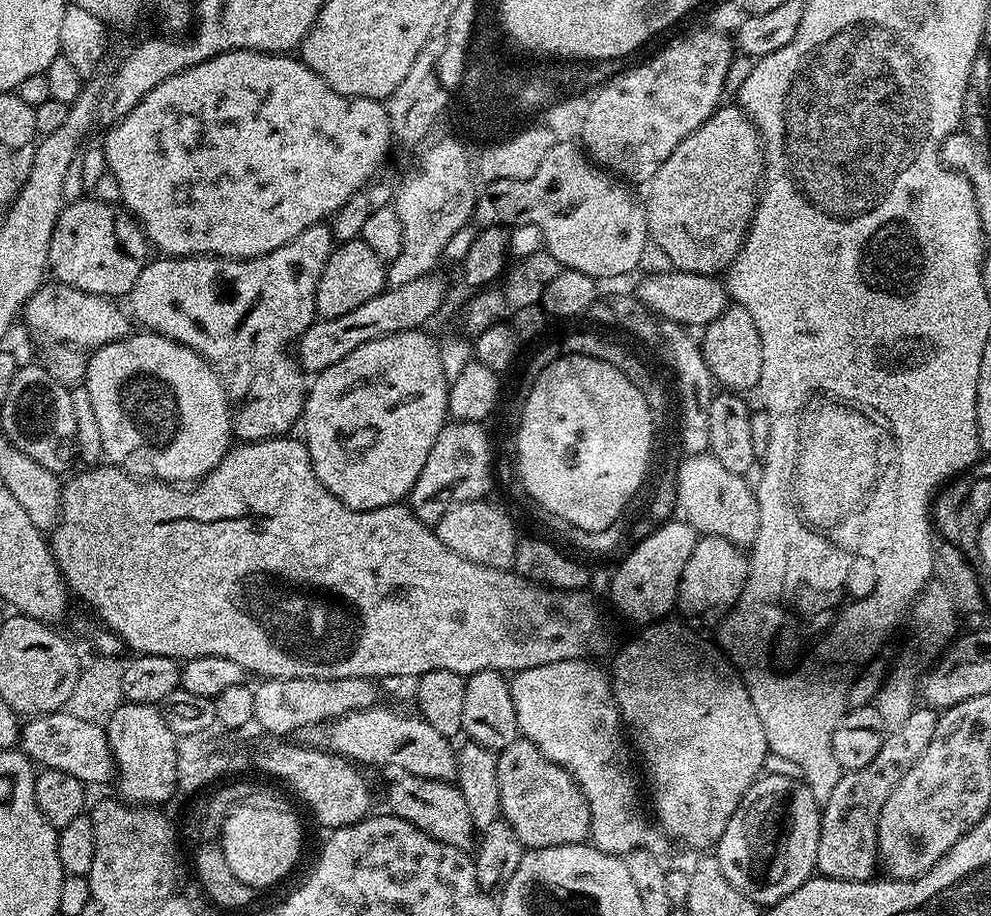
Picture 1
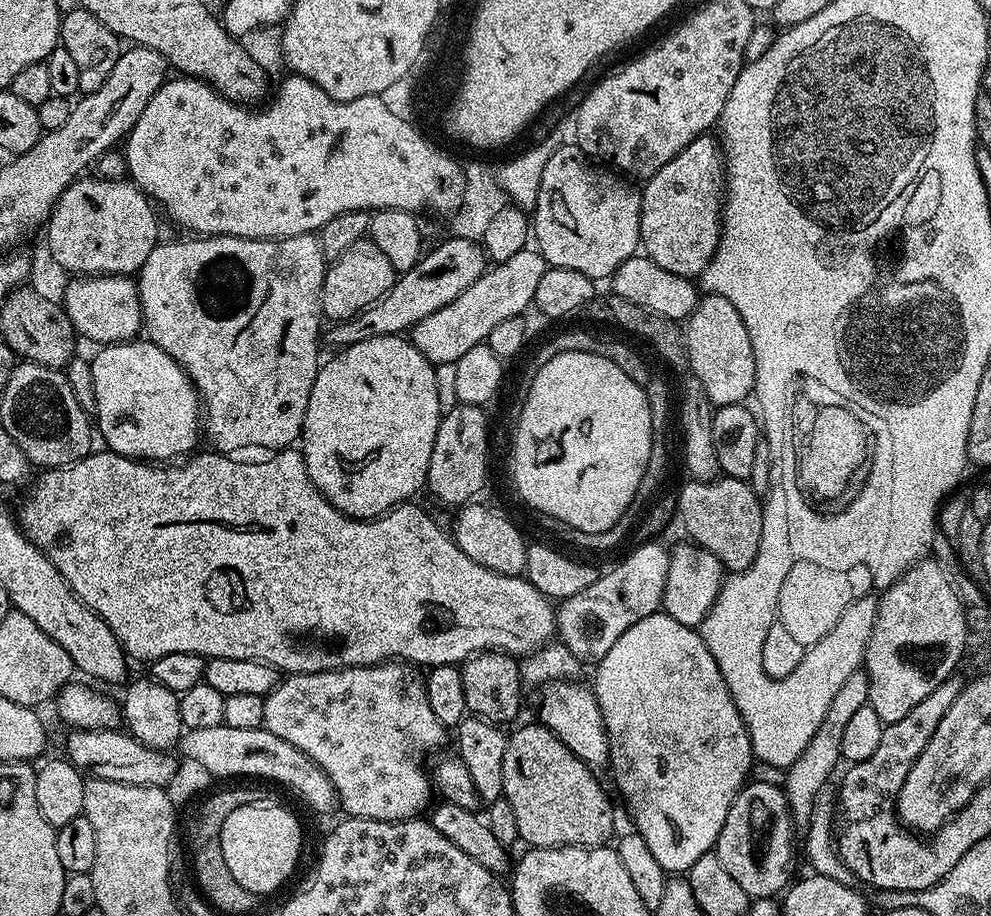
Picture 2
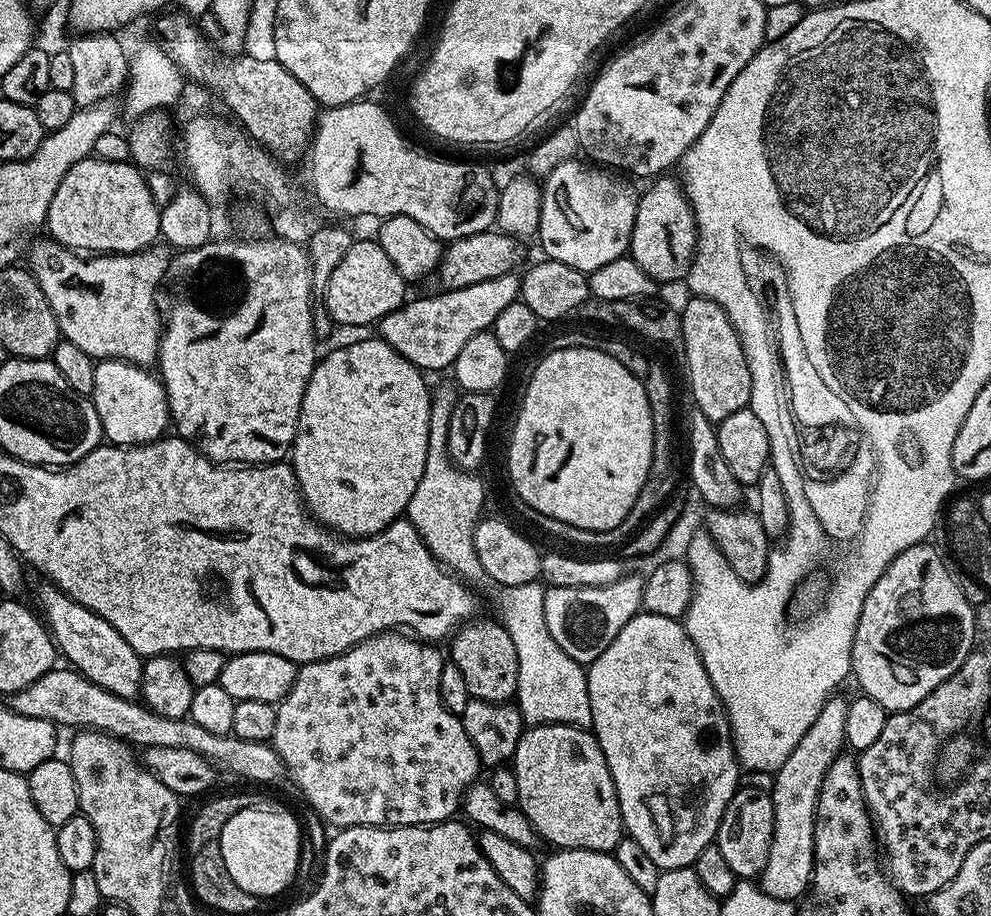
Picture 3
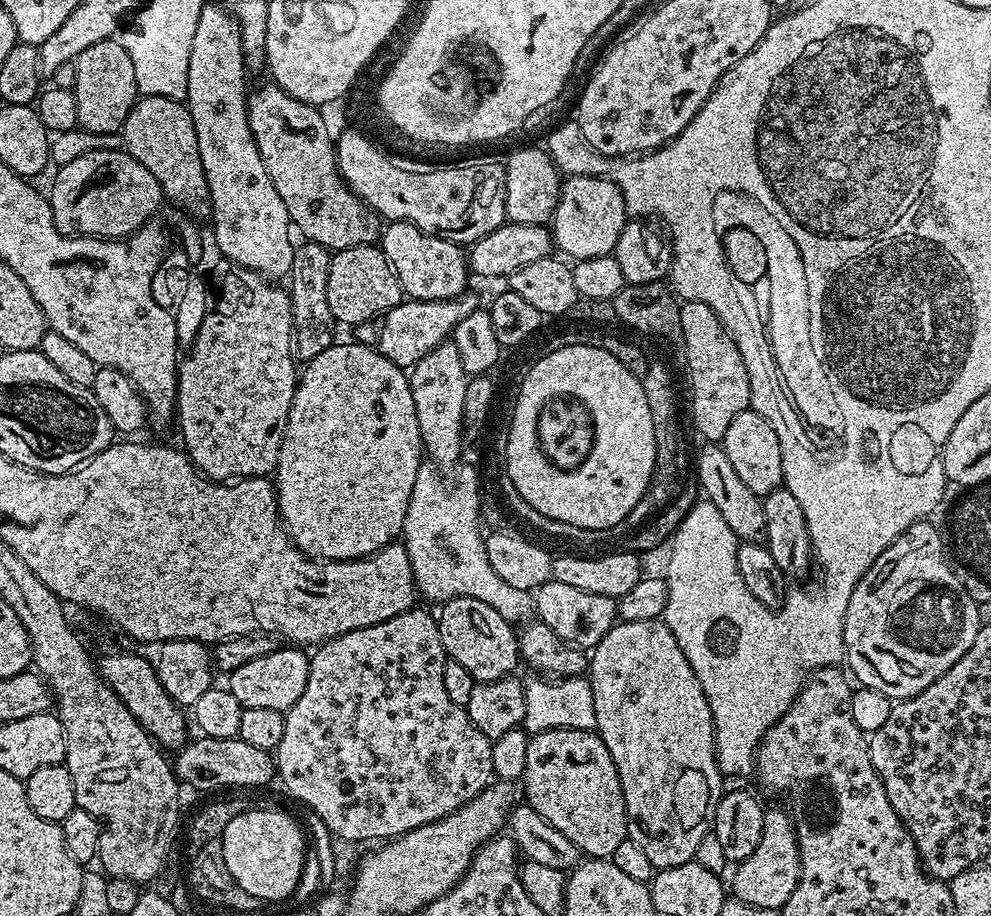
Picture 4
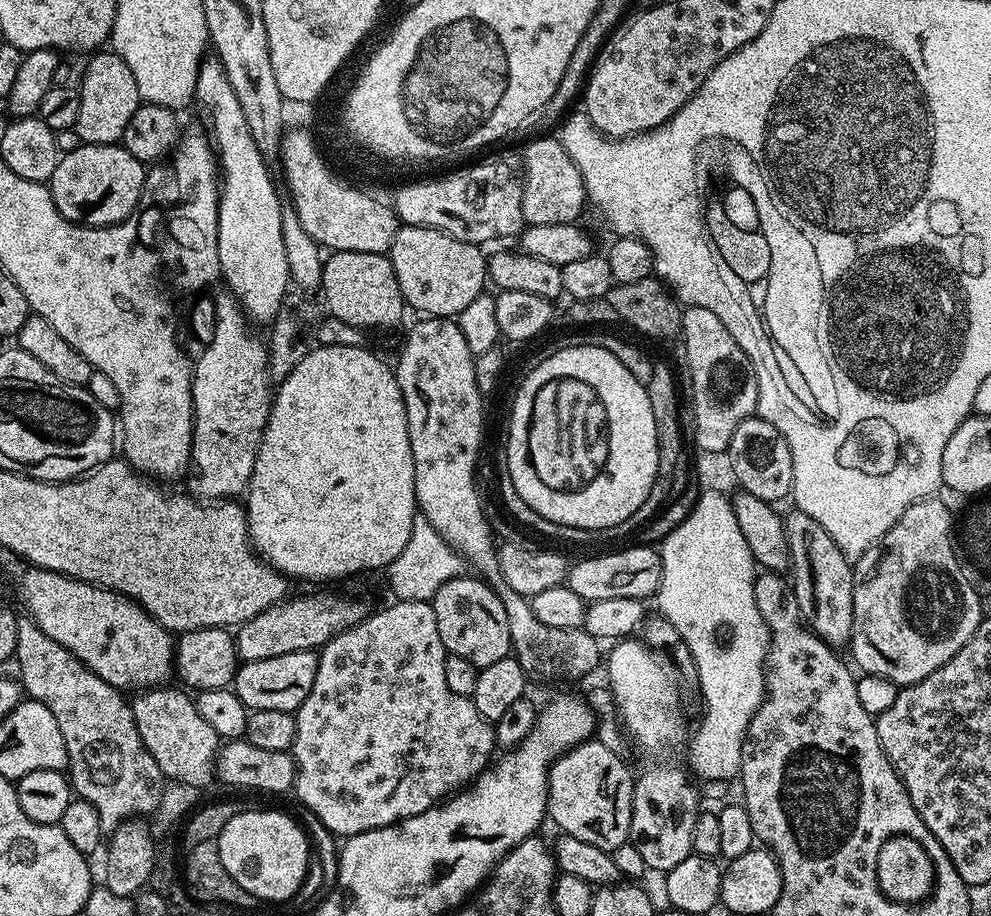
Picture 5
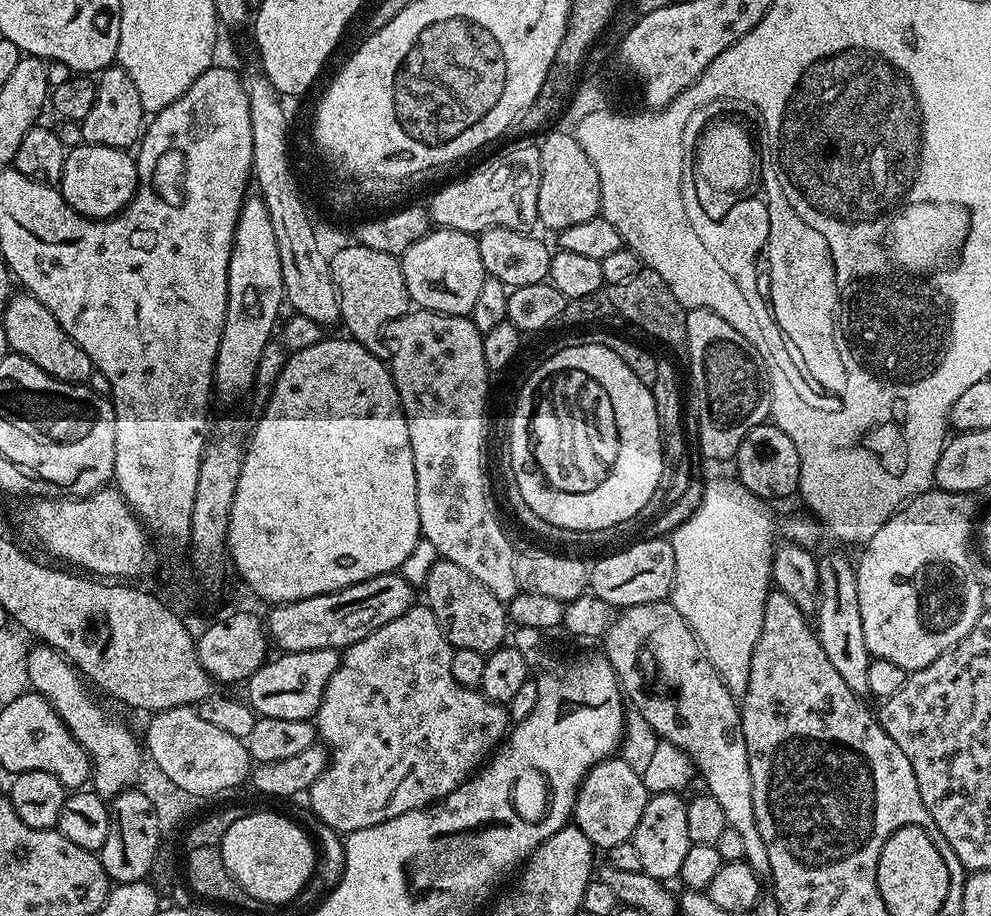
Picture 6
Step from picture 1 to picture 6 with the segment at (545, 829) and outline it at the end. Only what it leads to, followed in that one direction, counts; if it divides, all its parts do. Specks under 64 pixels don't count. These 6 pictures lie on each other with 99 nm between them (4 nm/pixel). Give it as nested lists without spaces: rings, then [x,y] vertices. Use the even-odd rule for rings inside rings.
[[[621,758],[606,759],[595,764],[581,782],[576,792],[574,823],[597,849],[613,848],[618,842],[632,839],[638,818],[642,818],[642,810],[646,810],[649,795],[643,775],[635,773]]]

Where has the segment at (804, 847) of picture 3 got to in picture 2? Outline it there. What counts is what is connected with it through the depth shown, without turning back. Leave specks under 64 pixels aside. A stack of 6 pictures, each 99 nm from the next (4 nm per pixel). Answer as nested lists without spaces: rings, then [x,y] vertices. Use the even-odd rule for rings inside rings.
[[[858,670],[842,682],[842,687],[838,689],[838,694],[834,694],[834,702],[830,702],[830,710],[826,710],[826,718],[822,718],[822,726],[814,730],[814,737],[810,740],[810,745],[799,755],[798,759],[785,771],[785,781],[782,785],[785,796],[788,800],[788,809],[791,819],[800,826],[807,825],[811,814],[816,809],[816,800],[820,791],[828,784],[828,779],[832,776],[832,771],[836,768],[836,763],[841,763],[842,757],[840,747],[842,746],[842,733],[846,730],[846,725],[850,723],[850,717],[862,710],[862,706],[868,704],[870,694],[870,682],[868,674],[863,670]]]

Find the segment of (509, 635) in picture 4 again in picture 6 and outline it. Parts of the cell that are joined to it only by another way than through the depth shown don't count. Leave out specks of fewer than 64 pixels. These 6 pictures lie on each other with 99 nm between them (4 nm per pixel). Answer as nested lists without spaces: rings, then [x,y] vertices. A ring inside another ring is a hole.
[[[438,558],[426,574],[422,591],[428,599],[425,600],[426,607],[434,614],[434,618],[438,618],[438,626],[453,648],[487,654],[505,643],[510,632],[506,604],[494,598],[494,594],[490,594],[490,590],[486,590],[486,586],[482,586],[474,574],[462,570],[462,566]]]

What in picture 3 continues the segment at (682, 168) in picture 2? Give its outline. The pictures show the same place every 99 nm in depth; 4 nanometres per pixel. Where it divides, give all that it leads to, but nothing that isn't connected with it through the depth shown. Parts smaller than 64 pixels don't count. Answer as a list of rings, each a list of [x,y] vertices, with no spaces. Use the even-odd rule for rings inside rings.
[[[664,174],[653,179],[648,189],[643,189],[637,202],[637,216],[634,218],[632,240],[628,252],[646,274],[657,282],[663,280],[683,281],[688,275],[696,253],[696,214],[692,203],[679,181]]]

